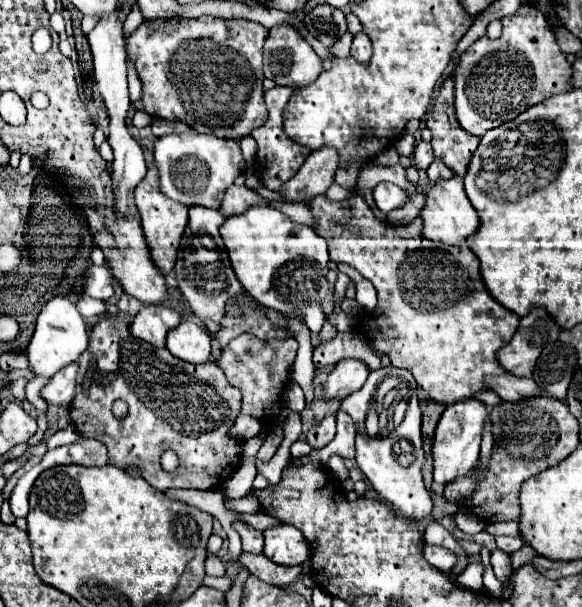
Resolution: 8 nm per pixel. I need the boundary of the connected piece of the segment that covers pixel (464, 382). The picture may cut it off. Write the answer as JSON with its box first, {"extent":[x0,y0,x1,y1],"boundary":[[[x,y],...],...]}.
{"extent":[309,194,521,406],"boundary":[[[319,194],[319,196],[315,196],[315,198],[309,202],[309,210],[311,210],[313,220],[315,220],[315,232],[321,234],[321,236],[327,240],[327,244],[329,244],[329,258],[331,258],[331,262],[345,262],[345,264],[349,264],[351,268],[355,268],[363,278],[367,278],[367,280],[375,286],[379,302],[377,302],[375,312],[371,312],[371,314],[367,314],[367,316],[373,318],[373,320],[377,322],[377,326],[381,328],[381,338],[377,338],[377,342],[371,342],[371,346],[373,346],[373,350],[375,350],[379,356],[381,356],[381,354],[389,354],[391,366],[395,366],[395,368],[407,368],[407,370],[413,374],[415,382],[417,382],[435,402],[439,402],[439,404],[443,404],[443,406],[457,404],[457,402],[461,402],[461,400],[473,398],[477,392],[487,390],[485,378],[509,374],[509,372],[499,364],[499,360],[497,360],[497,350],[503,348],[503,346],[513,338],[513,334],[515,334],[515,330],[517,330],[521,318],[519,318],[515,312],[503,308],[503,306],[489,294],[489,290],[487,290],[487,286],[485,286],[485,282],[483,282],[483,278],[481,278],[479,258],[473,254],[473,250],[469,250],[469,248],[463,248],[463,250],[459,250],[459,248],[449,248],[449,246],[445,246],[445,244],[437,244],[437,242],[433,242],[433,240],[427,240],[427,238],[421,236],[421,234],[415,234],[415,236],[413,236],[413,234],[409,232],[409,226],[407,226],[405,230],[401,230],[401,234],[397,236],[397,228],[395,228],[395,226],[389,226],[389,224],[385,226],[383,222],[379,222],[379,220],[373,216],[373,212],[369,210],[369,206],[367,206],[367,202],[363,200],[363,196],[359,196],[359,194],[353,194],[353,196],[345,198],[345,200],[329,200],[325,194]]]}

